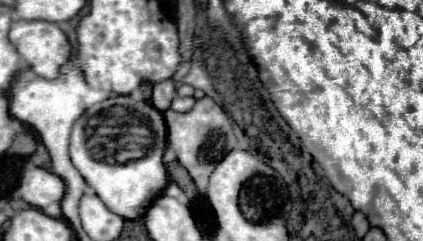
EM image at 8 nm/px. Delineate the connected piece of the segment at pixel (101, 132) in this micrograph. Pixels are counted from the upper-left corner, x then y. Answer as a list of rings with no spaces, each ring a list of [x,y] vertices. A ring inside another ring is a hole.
[[[114,96],[90,106],[74,124],[70,138],[70,158],[88,186],[124,220],[138,220],[154,204],[168,184],[162,162],[166,148],[164,114],[150,102],[134,96]]]

